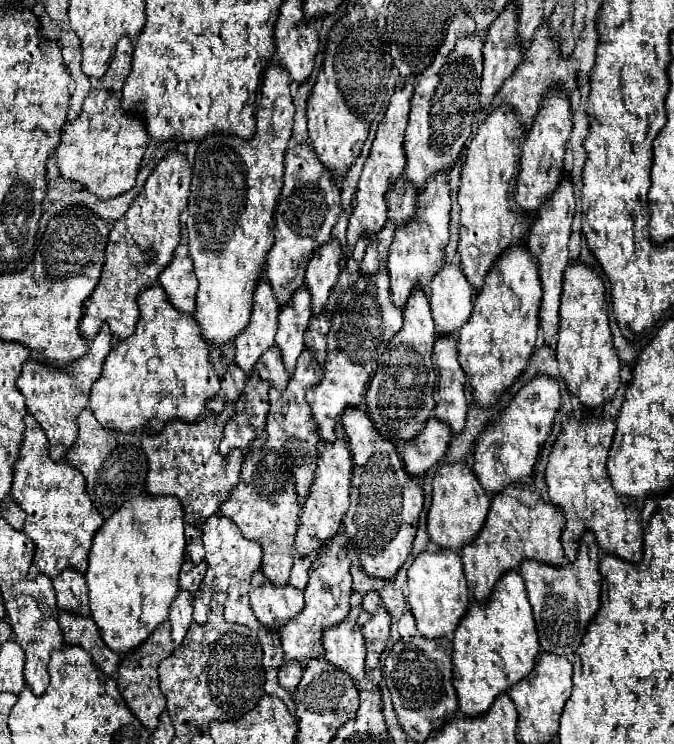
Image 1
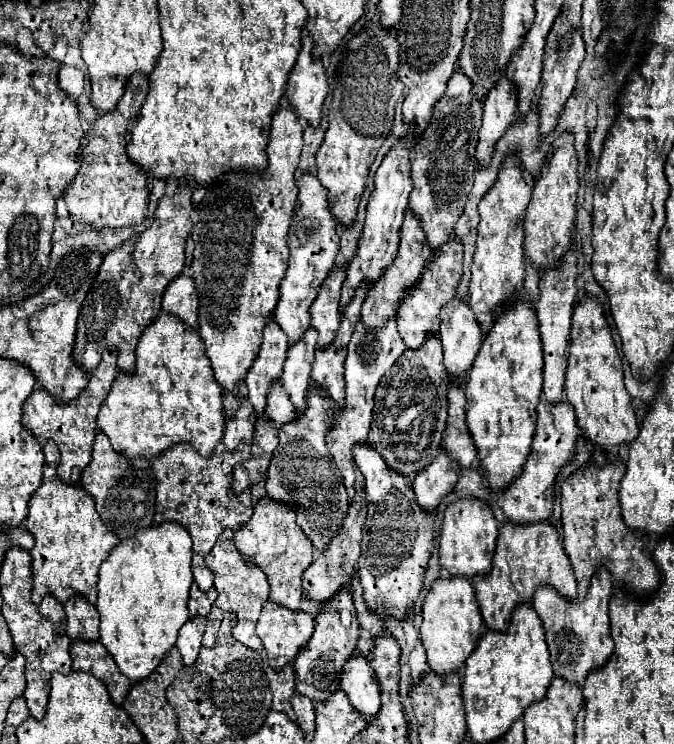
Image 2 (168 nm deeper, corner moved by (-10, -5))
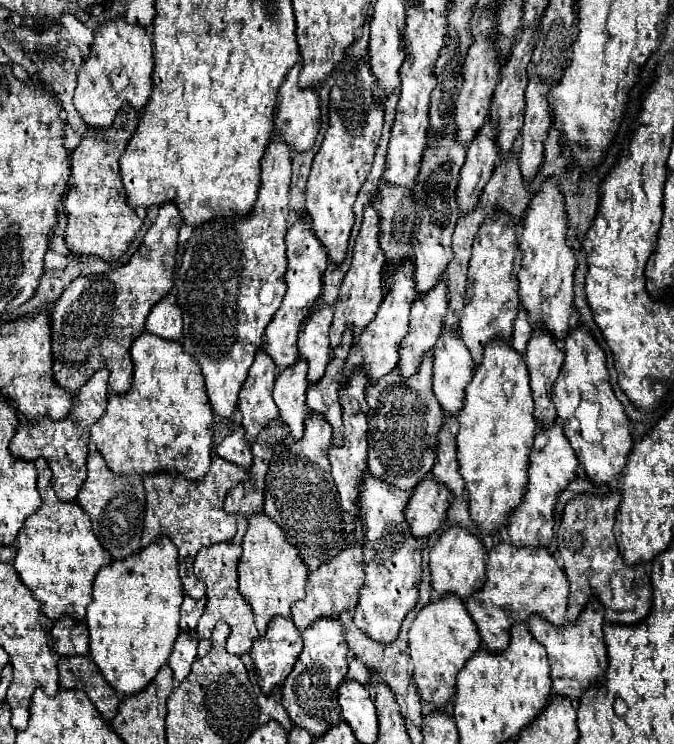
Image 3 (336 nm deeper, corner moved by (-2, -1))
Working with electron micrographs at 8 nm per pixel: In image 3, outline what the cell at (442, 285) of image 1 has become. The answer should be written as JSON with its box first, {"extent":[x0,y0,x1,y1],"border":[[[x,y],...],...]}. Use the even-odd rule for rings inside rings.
{"extent":[434,328,474,414],"border":[[[442,328],[434,346],[434,394],[446,414],[458,414],[466,384],[472,380],[474,360],[458,328]]]}

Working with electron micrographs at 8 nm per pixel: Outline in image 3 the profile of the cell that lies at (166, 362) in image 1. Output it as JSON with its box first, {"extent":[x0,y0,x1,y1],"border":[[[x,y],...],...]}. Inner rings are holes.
{"extent":[90,330,214,480],"border":[[[146,330],[132,342],[130,356],[134,362],[132,386],[124,394],[110,392],[104,416],[90,428],[94,446],[98,446],[106,464],[118,474],[148,474],[148,472],[178,472],[190,480],[206,476],[212,456],[212,422],[214,412],[210,408],[204,376],[194,356],[182,350],[176,340],[164,340],[148,334]]]}

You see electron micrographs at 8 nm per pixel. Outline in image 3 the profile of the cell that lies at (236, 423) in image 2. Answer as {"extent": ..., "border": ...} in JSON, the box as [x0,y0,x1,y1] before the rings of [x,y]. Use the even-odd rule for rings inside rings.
{"extent":[216,428,252,470],"border":[[[236,428],[230,436],[226,436],[220,444],[216,444],[216,454],[228,462],[234,462],[246,470],[252,466],[252,452],[250,452],[250,442],[246,440],[244,428]]]}

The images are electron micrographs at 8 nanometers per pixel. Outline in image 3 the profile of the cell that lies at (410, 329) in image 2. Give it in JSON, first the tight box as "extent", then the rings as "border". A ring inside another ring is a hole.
{"extent":[398,280,448,376],"border":[[[440,280],[432,290],[424,292],[414,300],[410,312],[410,330],[408,336],[398,346],[400,352],[400,370],[402,376],[412,376],[422,362],[422,354],[434,348],[438,334],[444,326],[448,304],[448,286]]]}

